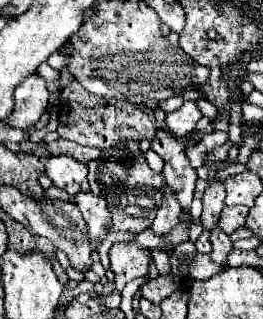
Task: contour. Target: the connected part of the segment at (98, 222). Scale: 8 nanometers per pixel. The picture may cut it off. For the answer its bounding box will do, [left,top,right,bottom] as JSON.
[75,192,111,250]

